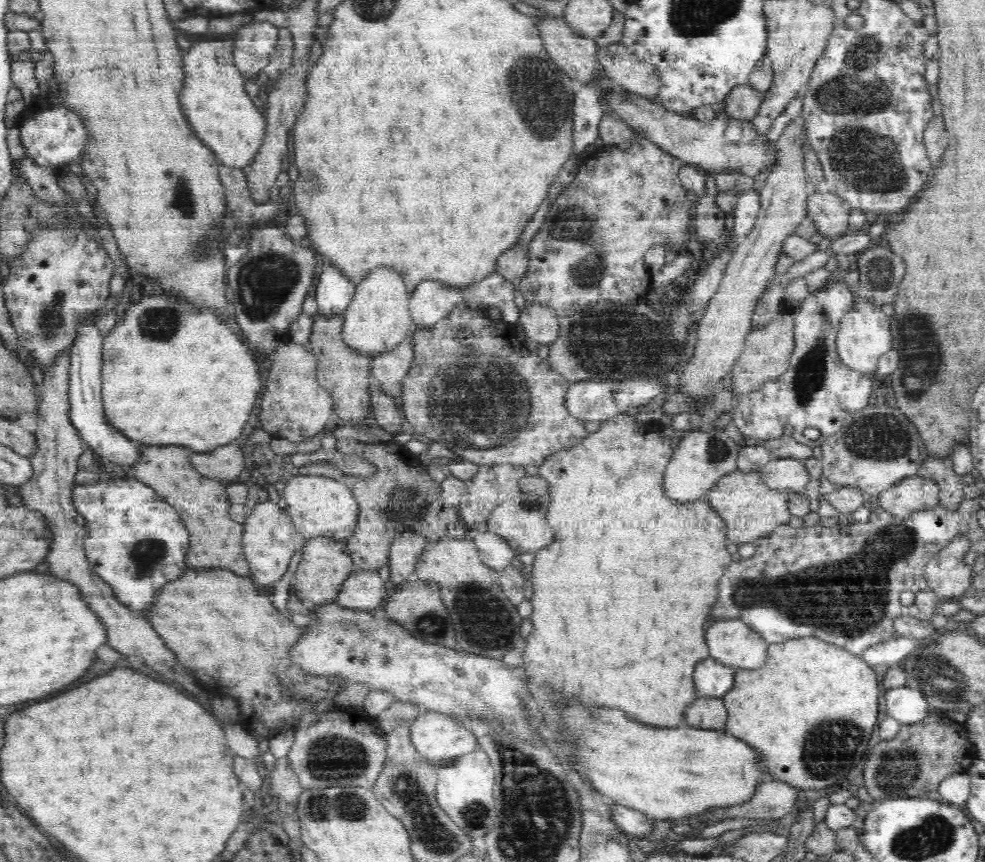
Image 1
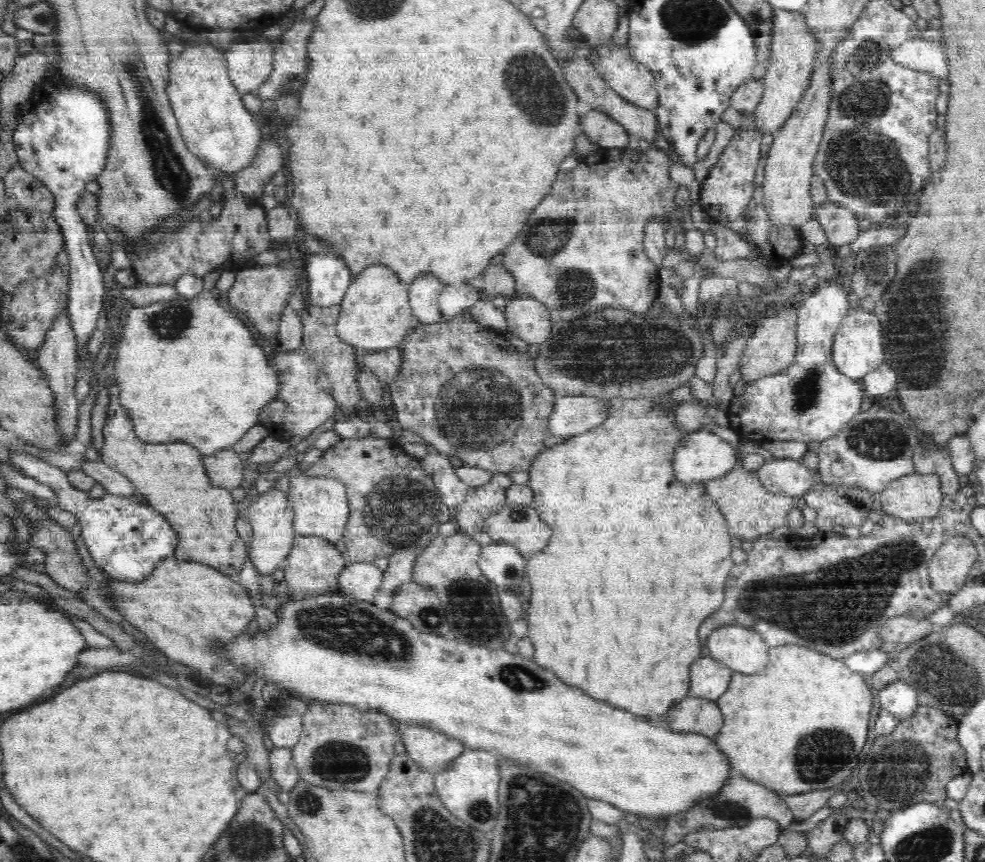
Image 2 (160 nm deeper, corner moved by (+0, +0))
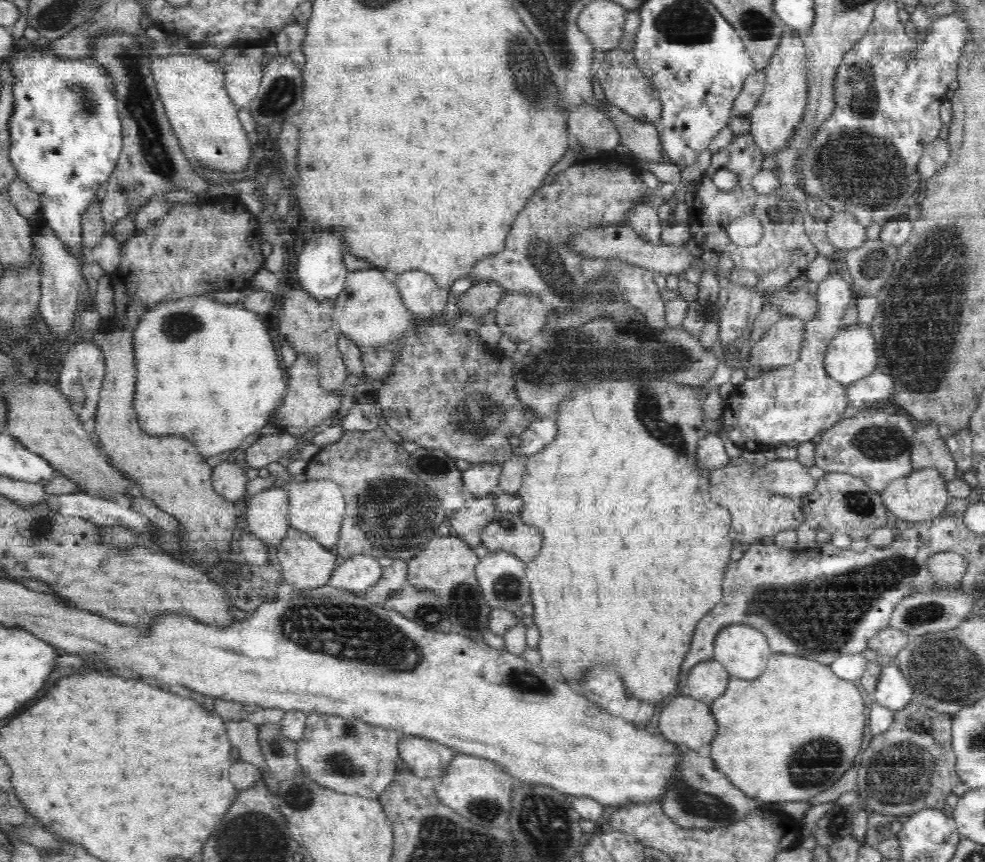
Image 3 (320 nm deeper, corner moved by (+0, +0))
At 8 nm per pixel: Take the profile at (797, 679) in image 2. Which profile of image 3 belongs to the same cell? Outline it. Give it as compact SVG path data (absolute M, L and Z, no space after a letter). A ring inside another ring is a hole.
M776 652L770 656L766 670L754 680L744 680L731 676L728 681L726 692L722 693L716 700L713 700L711 712L717 721L717 736L710 742L712 753L711 760L714 762L716 771L721 772L730 782L738 788L746 797L766 803L801 802L810 801L816 794L828 790L831 786L850 768L853 768L854 758L858 756L863 741L864 724L866 724L866 704L854 686L855 682L842 682L841 677L833 672L828 664L820 661L810 660L808 657L798 656L797 653Z

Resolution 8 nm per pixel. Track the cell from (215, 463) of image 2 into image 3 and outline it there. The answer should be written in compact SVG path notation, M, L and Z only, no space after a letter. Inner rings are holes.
M233 459L223 461L213 468L213 489L222 496L236 502L246 494L248 478L244 470Z

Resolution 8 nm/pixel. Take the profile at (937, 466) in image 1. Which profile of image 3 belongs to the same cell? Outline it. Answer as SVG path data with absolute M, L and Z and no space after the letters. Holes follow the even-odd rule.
M934 423L917 425L911 445L911 463L916 471L934 467L946 482L957 478L957 464Z

